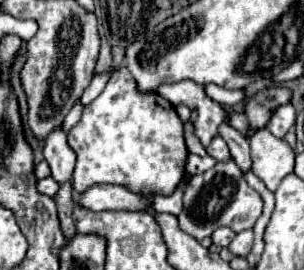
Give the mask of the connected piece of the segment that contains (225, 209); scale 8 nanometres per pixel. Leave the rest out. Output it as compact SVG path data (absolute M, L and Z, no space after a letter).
M225 160L217 162L211 170L189 178L187 188L183 192L183 212L177 216L177 220L183 232L187 232L197 240L203 240L205 236L211 236L215 228L221 226L229 226L233 232L253 228L257 218L261 216L261 210L263 210L263 200L245 182L241 168L233 160Z

